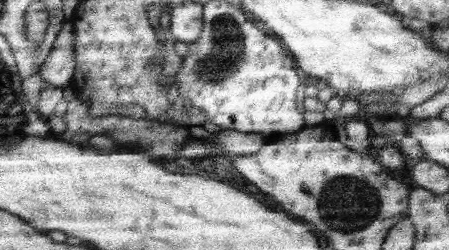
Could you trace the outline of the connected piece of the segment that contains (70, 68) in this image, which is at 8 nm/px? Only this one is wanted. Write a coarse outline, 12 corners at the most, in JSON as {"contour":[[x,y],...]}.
{"contour":[[66,23],[40,69],[48,87],[66,89],[76,75],[74,25]]}

